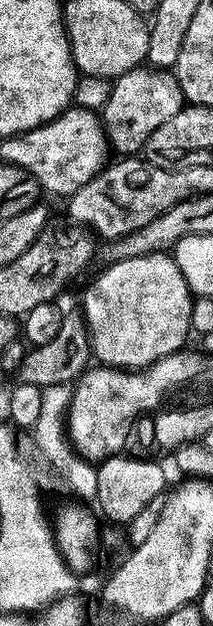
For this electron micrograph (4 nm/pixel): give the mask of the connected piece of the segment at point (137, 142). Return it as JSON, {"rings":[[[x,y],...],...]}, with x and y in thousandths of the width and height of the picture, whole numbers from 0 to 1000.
{"rings":[[[662,104],[573,117],[526,134],[516,161],[498,161],[479,179],[488,214],[549,249],[620,251],[671,243],[676,228],[742,206],[742,200],[779,200],[817,181],[873,169],[864,150],[822,118],[803,112],[751,112],[742,107]]]}

